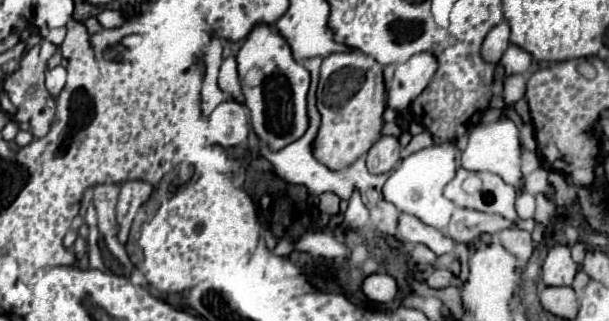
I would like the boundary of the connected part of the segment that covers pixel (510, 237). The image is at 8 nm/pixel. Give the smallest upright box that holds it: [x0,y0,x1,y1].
[499,229,533,263]

